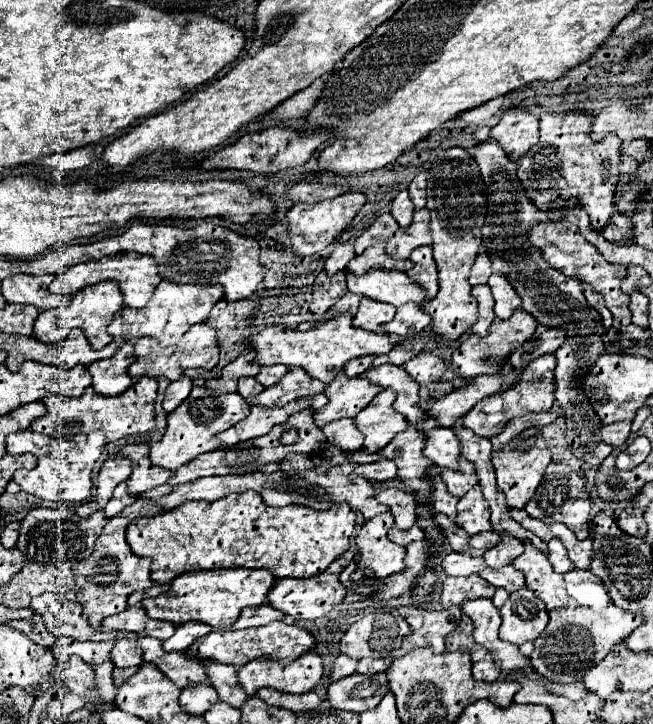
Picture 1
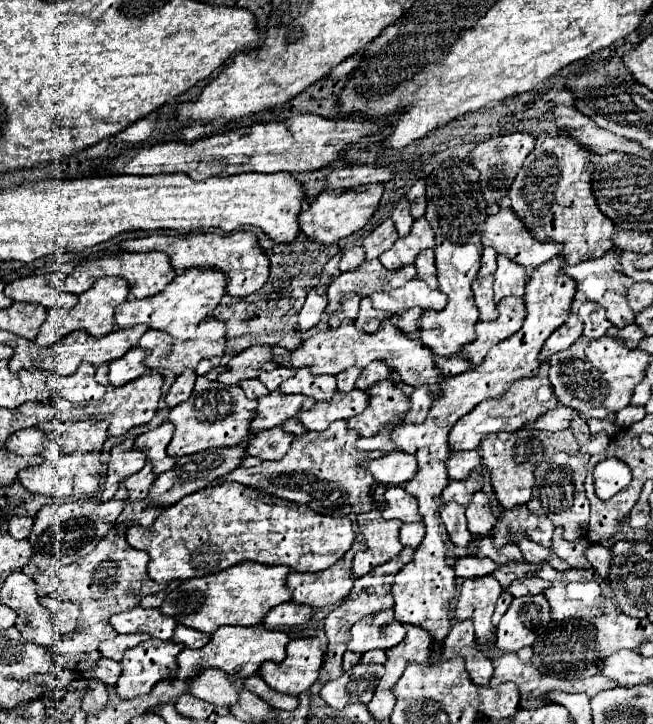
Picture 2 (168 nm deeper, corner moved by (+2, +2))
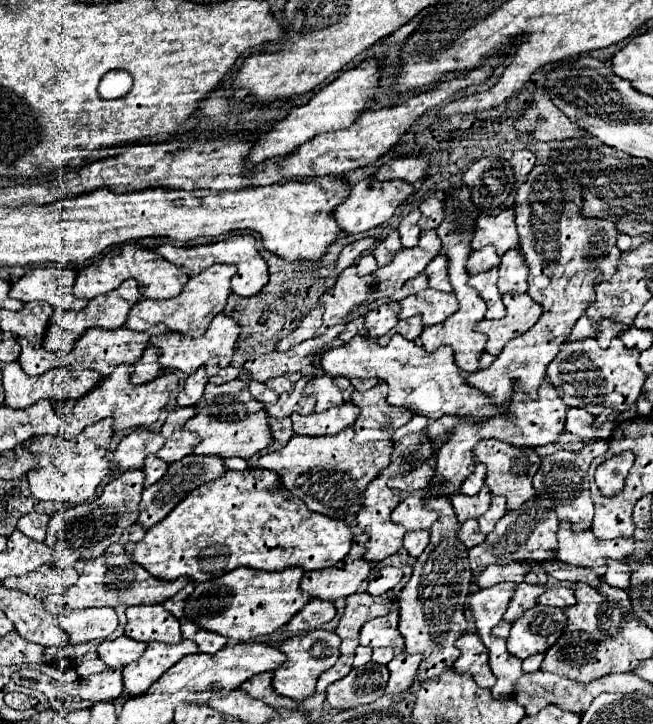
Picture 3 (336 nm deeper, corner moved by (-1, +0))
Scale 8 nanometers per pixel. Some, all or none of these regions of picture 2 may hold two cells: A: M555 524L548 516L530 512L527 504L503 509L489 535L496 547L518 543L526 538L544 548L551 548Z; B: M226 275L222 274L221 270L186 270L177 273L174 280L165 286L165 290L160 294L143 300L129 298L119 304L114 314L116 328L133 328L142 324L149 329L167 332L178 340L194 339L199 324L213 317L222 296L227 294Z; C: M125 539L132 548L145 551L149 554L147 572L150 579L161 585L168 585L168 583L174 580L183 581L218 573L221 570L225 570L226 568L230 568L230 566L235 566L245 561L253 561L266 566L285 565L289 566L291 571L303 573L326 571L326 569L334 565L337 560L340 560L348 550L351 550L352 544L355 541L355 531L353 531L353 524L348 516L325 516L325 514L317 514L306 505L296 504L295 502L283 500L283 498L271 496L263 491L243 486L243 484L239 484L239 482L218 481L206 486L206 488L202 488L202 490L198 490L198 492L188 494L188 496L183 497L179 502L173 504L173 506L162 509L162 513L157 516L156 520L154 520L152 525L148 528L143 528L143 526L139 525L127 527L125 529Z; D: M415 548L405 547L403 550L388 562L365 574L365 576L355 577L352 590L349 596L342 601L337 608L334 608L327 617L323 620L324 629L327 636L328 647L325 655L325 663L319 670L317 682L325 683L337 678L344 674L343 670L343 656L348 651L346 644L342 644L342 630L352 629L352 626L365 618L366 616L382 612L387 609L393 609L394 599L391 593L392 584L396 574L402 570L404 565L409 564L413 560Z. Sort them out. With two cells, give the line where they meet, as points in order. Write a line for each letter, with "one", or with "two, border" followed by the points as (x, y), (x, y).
A: one
B: one
C: one
D: one

